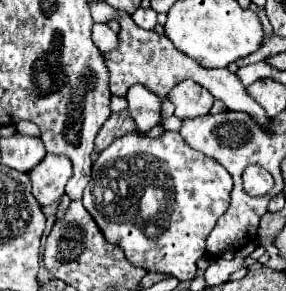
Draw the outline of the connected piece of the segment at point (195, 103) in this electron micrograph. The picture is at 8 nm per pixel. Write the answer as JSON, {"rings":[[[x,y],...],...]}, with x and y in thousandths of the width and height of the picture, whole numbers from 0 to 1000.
{"rings":[[[636,275],[629,289],[615,289],[594,309],[587,344],[608,357],[608,399],[622,405],[713,399],[734,385],[748,351],[741,323],[671,275]]]}

